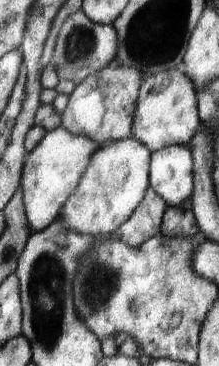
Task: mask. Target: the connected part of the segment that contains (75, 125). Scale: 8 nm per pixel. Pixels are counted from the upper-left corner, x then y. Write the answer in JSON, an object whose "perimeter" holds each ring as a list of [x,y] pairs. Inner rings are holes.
{"perimeter":[[[117,61],[109,63],[74,87],[67,107],[61,114],[61,126],[74,134],[87,135],[100,145],[131,138],[135,124],[137,93],[141,84],[138,68],[124,66]]]}

